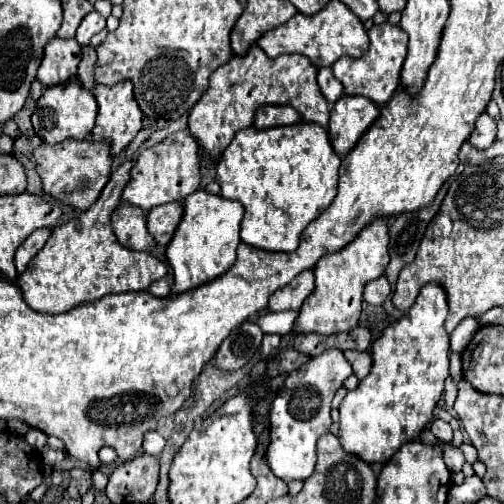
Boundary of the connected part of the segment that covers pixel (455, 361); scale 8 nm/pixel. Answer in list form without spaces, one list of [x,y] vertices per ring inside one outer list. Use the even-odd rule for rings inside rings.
[[[451,352],[450,353],[450,375],[452,376],[455,384],[459,382],[459,379],[462,377],[462,360],[461,354]]]

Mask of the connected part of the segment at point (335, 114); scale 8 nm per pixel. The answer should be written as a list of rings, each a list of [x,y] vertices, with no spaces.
[[[341,95],[339,101],[333,105],[329,119],[331,145],[335,153],[345,155],[377,117],[379,117],[379,105],[367,101],[367,97]]]

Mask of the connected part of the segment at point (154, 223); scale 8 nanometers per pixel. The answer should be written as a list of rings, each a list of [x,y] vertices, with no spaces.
[[[165,203],[147,213],[147,231],[157,241],[157,245],[167,245],[173,237],[173,229],[181,221],[181,203]]]

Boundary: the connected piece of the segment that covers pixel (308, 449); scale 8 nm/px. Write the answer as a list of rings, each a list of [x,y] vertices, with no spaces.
[[[329,349],[287,377],[283,391],[273,399],[269,417],[271,443],[267,447],[267,463],[277,477],[289,483],[293,479],[305,481],[313,473],[317,461],[317,441],[331,427],[331,399],[351,373],[353,369],[343,353],[339,349]]]

